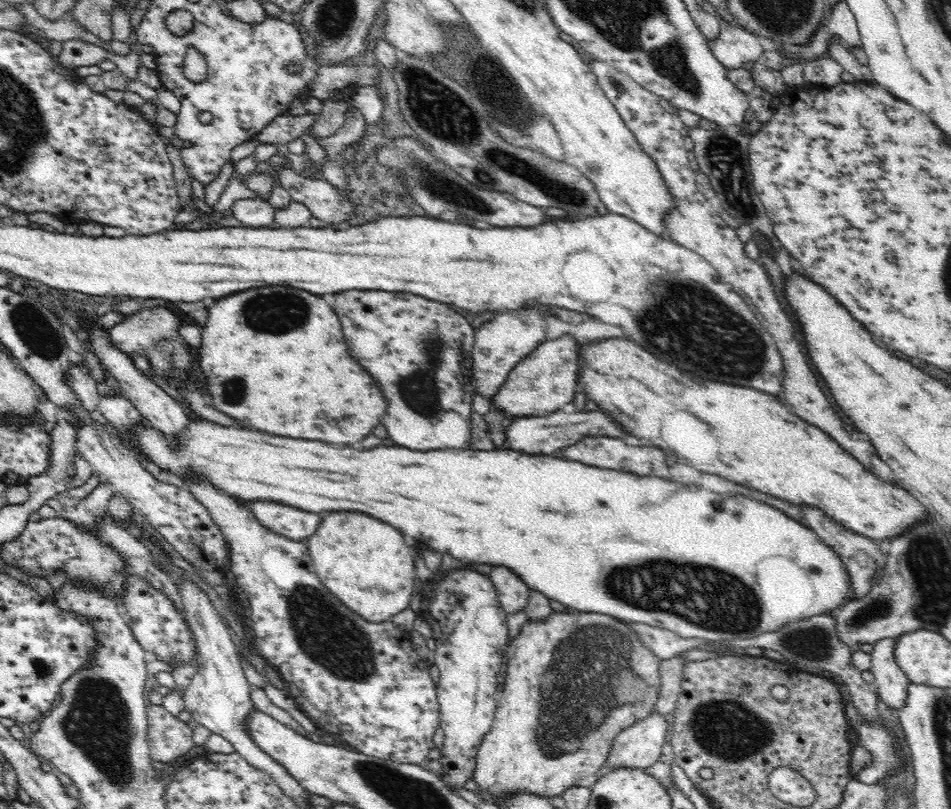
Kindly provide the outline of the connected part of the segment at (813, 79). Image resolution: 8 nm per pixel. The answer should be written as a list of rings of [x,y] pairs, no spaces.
[[[820,56],[811,61],[804,61],[805,82],[812,88],[833,87],[843,82],[843,66],[829,56]]]

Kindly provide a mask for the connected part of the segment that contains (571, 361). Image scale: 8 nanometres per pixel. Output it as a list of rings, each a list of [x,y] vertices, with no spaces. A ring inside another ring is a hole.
[[[565,335],[558,340],[540,343],[537,349],[536,352],[532,352],[530,356],[515,366],[501,389],[490,398],[493,406],[511,421],[518,417],[543,417],[571,408],[571,404],[579,391],[579,344],[575,338]]]

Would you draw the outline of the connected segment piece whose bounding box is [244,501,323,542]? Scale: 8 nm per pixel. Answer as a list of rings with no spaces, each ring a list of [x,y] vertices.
[[[248,501],[247,508],[265,528],[295,541],[304,542],[321,523],[321,513],[306,512],[274,501]]]

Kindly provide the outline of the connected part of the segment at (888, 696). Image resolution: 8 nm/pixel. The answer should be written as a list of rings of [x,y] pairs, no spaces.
[[[884,639],[872,644],[872,669],[878,696],[890,709],[902,712],[908,708],[909,686],[912,684],[907,674],[895,659],[895,644],[892,639]]]

